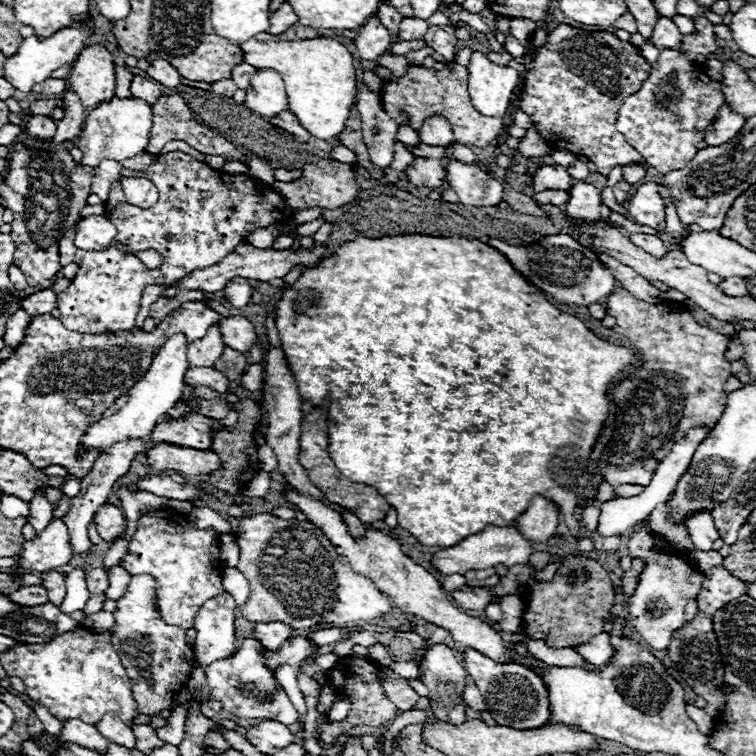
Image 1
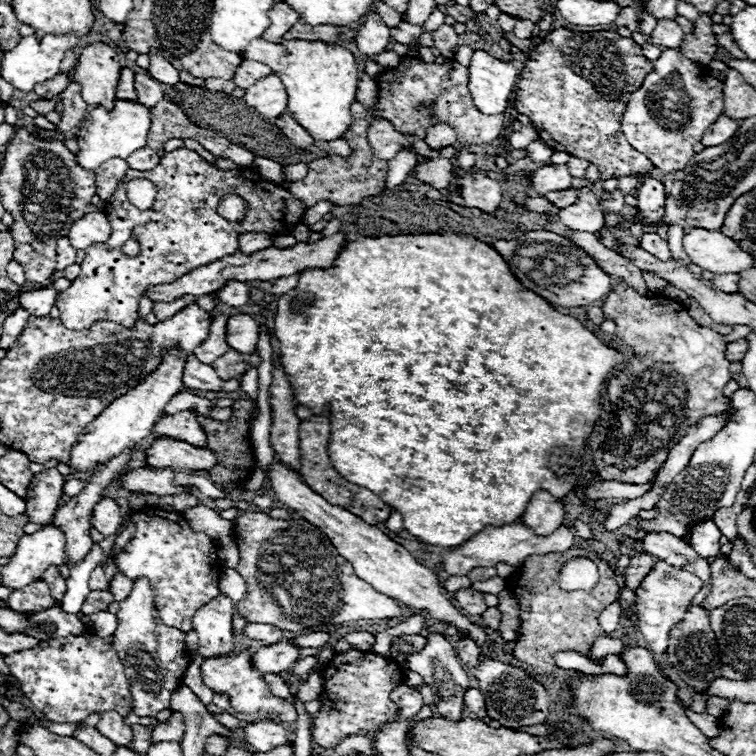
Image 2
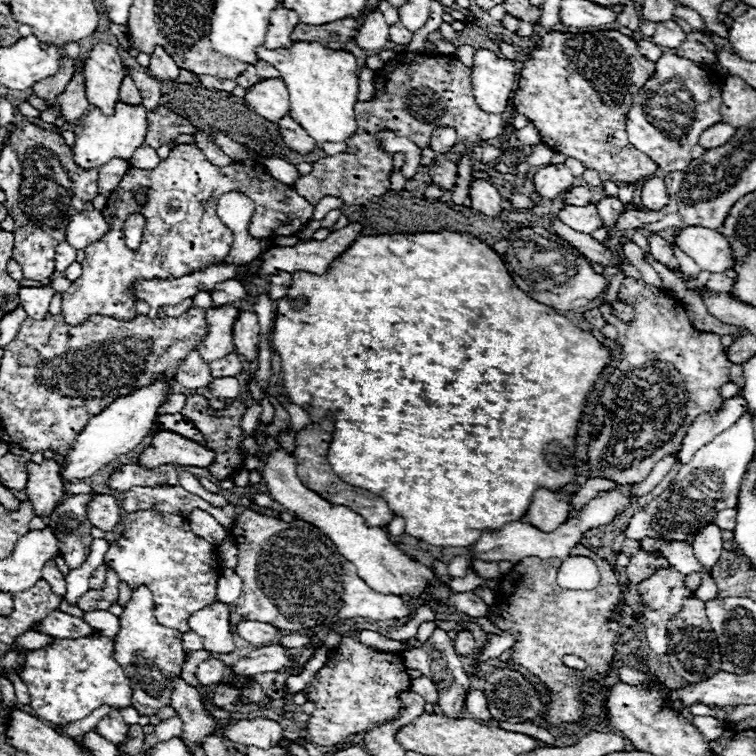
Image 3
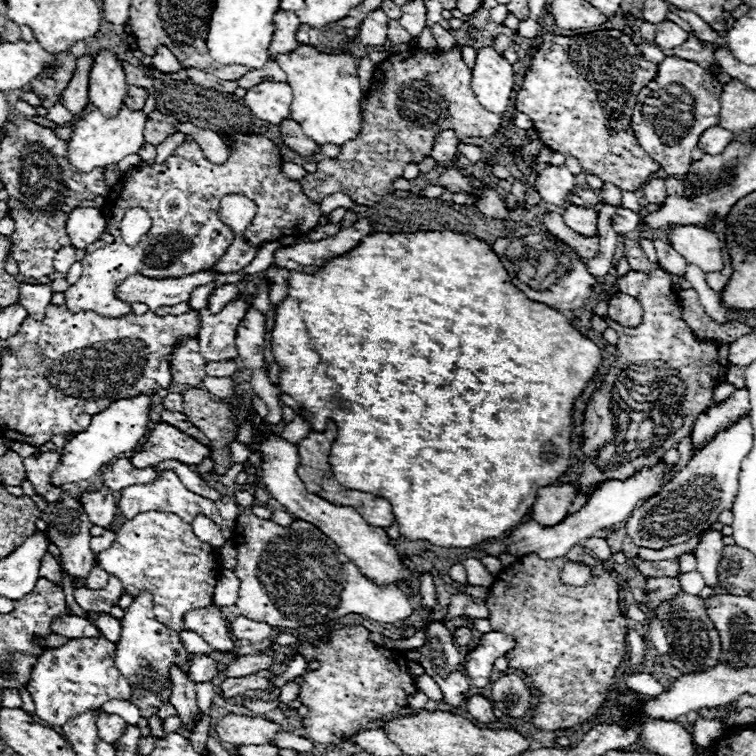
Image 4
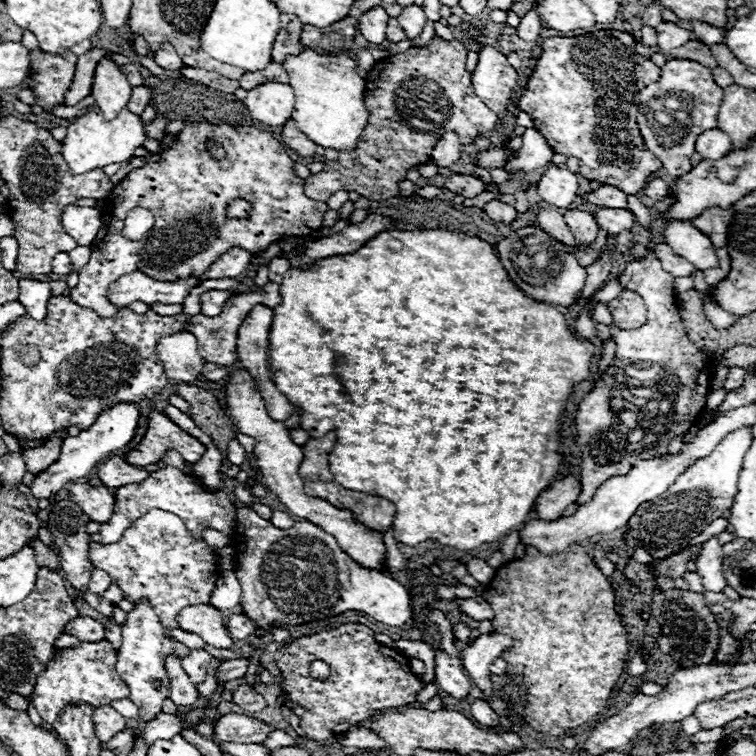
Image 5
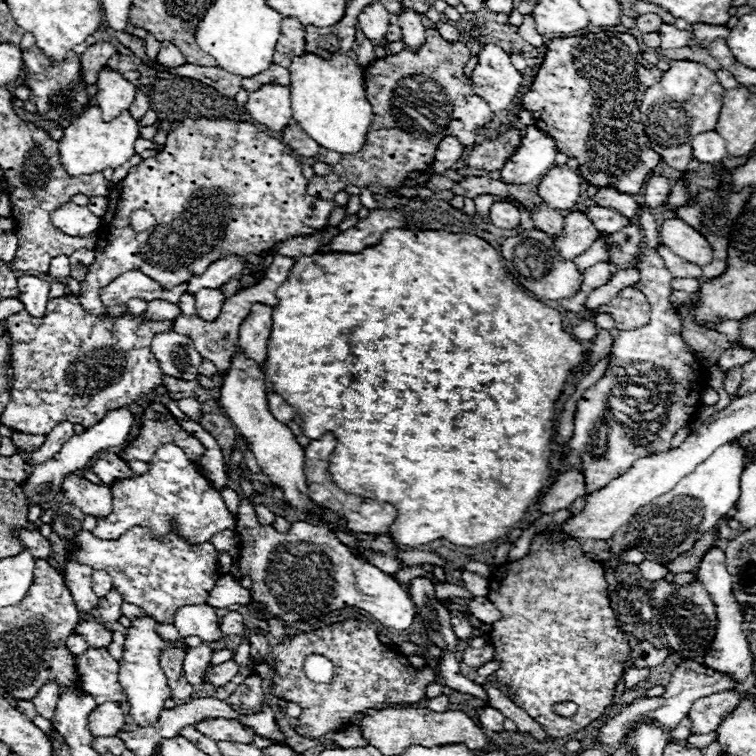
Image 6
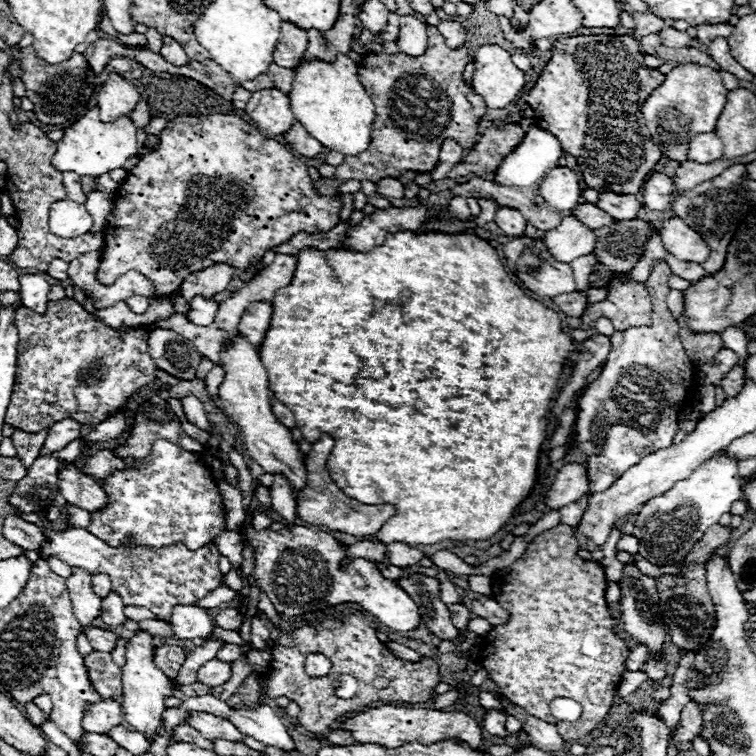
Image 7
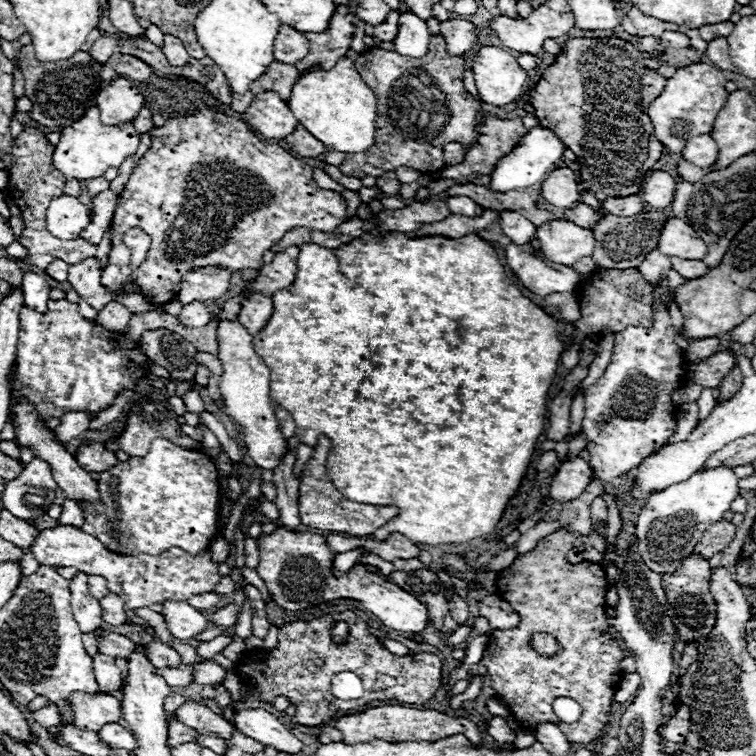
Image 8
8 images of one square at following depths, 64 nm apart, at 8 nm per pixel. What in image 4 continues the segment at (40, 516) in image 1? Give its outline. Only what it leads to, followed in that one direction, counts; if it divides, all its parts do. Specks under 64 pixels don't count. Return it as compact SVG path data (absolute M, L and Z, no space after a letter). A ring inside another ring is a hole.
M56 450L42 452L38 456L32 454L32 456L24 458L28 480L32 482L34 490L38 492L38 496L46 498L48 502L58 502L60 494L62 494L62 488L50 486L50 482L48 482L52 470L58 466L58 460L60 460L60 454Z

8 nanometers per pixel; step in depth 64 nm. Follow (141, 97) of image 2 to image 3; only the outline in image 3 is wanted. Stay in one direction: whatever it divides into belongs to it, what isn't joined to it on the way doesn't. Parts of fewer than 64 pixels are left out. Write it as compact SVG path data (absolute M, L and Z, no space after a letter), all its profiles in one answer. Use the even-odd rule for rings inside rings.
M128 68L126 72L134 80L134 84L138 86L138 90L142 92L142 104L144 104L144 108L148 112L154 110L158 106L158 102L160 102L160 96L162 96L160 82L156 78L152 78L150 74L140 72L140 70L134 70L134 68Z

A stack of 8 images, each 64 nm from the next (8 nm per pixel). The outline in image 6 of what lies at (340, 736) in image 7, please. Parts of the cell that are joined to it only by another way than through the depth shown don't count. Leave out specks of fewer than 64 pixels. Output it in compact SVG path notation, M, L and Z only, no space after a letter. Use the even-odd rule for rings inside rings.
M346 728L346 730L340 730L340 732L332 732L330 740L336 742L338 746L342 746L342 748L352 748L352 746L364 746L364 744L368 744L362 738L360 730L356 730L356 728Z

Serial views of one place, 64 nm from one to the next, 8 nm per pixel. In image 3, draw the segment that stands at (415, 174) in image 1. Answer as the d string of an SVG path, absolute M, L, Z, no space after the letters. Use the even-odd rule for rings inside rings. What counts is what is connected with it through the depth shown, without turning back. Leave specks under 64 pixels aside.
M436 160L432 168L426 168L426 172L432 176L434 186L442 188L442 190L452 190L456 186L456 178L458 178L458 166L450 160Z

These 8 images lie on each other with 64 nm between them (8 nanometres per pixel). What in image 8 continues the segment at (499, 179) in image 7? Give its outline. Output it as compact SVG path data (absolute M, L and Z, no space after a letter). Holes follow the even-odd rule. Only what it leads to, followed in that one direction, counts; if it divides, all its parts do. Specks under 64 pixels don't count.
M536 126L536 128L528 130L526 136L522 136L522 140L518 142L518 148L514 148L514 152L508 152L498 162L498 168L494 168L494 172L490 174L490 184L488 186L494 192L510 192L510 190L530 188L534 184L542 184L542 180L560 162L560 158L564 154L564 148L566 146L562 144L562 140L558 140L558 136L554 136L554 132L550 132L548 128Z

